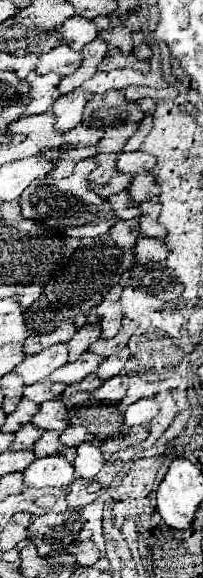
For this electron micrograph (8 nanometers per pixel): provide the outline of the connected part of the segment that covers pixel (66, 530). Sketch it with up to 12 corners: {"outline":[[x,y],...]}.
{"outline":[[75,511],[47,513],[29,525],[39,555],[73,543],[81,523]]}

